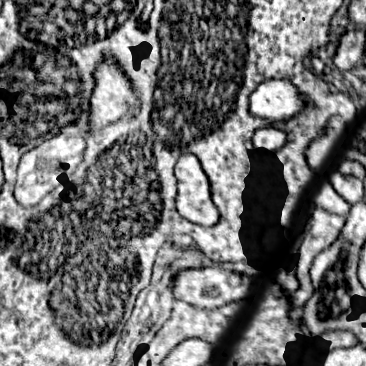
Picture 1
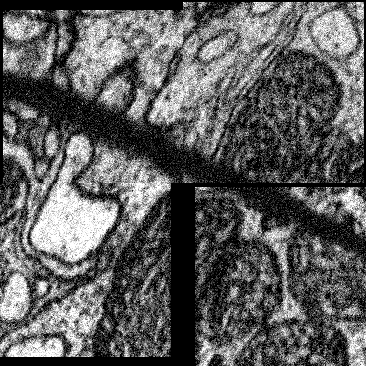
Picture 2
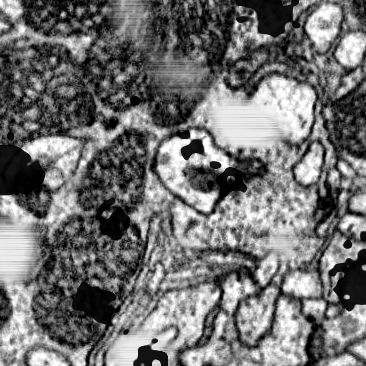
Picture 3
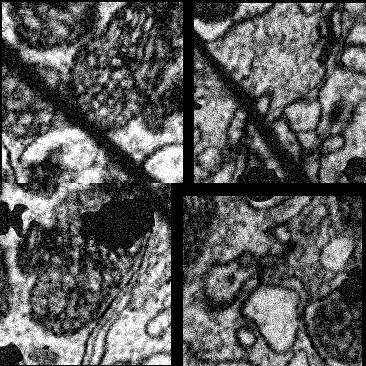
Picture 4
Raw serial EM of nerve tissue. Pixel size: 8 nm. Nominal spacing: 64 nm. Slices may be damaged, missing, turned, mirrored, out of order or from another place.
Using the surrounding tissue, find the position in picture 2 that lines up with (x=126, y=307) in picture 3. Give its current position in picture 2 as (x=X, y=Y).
(x=247, y=85)

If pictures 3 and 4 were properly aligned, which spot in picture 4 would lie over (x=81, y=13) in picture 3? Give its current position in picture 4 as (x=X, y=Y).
(x=66, y=30)

